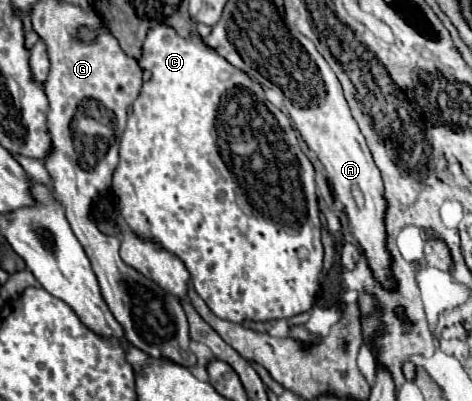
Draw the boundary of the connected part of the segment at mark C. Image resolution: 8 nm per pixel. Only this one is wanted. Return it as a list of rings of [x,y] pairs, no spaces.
[[[169,26],[151,28],[141,50],[139,66],[151,70],[151,80],[147,80],[133,102],[133,114],[127,120],[125,134],[119,148],[119,166],[113,174],[113,192],[117,196],[119,214],[125,218],[131,230],[143,238],[151,238],[175,256],[179,256],[185,268],[191,274],[191,284],[205,304],[215,312],[215,316],[229,322],[243,320],[273,320],[273,318],[291,318],[299,312],[305,312],[313,306],[319,292],[319,272],[323,264],[323,246],[321,246],[321,224],[319,224],[319,206],[315,194],[315,170],[309,158],[301,152],[297,134],[291,128],[291,118],[275,108],[263,94],[259,82],[251,80],[245,72],[231,66],[215,50],[207,48],[201,40],[181,38]]]

